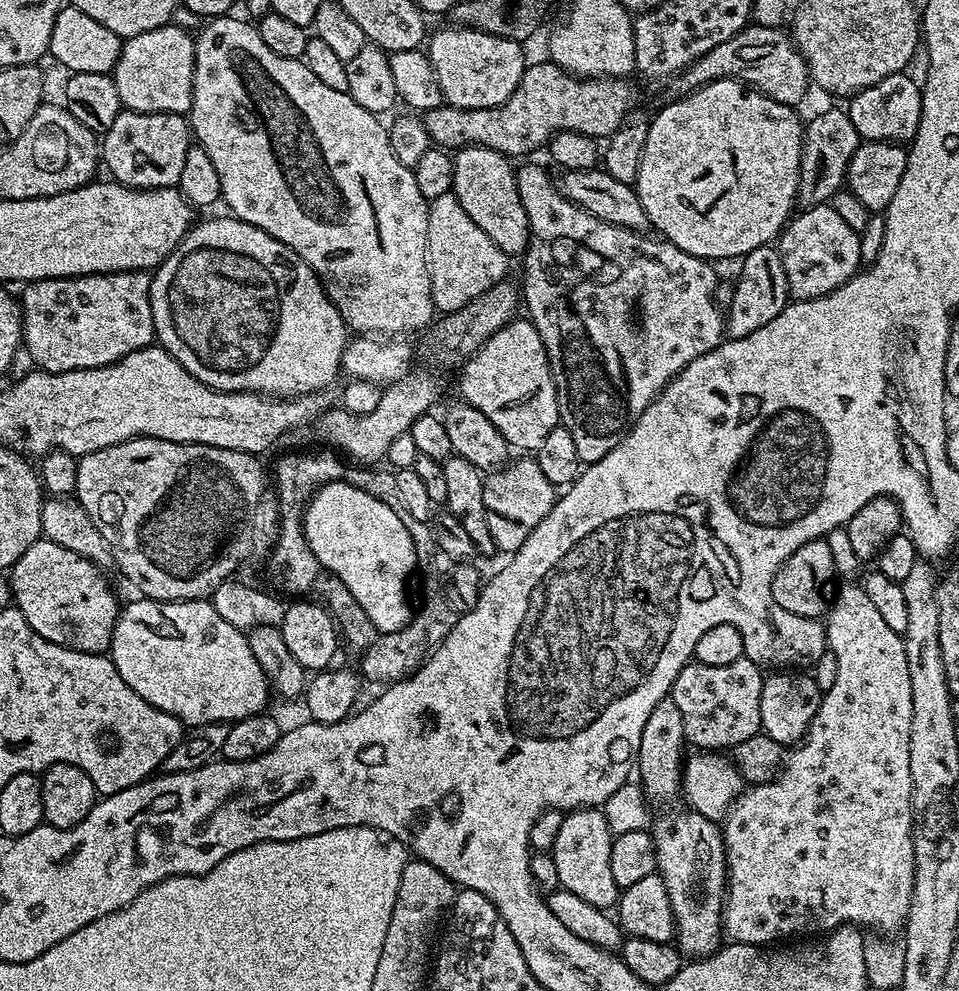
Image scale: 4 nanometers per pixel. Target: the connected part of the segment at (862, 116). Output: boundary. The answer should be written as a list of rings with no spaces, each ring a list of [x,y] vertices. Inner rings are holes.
[[[904,72],[890,74],[890,78],[882,78],[882,82],[874,82],[874,86],[866,86],[866,90],[851,97],[847,101],[846,111],[861,141],[887,140],[903,145],[916,136],[918,122],[922,118],[922,88]]]

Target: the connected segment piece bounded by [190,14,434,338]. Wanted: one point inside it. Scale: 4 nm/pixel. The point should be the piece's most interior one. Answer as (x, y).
(304, 162)

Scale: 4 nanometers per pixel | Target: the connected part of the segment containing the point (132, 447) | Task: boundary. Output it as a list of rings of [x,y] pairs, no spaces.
[[[137,436],[134,440],[127,440],[102,450],[94,450],[90,454],[79,457],[78,482],[76,483],[75,499],[90,514],[94,526],[98,526],[98,534],[108,544],[111,559],[116,560],[120,572],[137,588],[141,597],[150,600],[198,600],[207,597],[223,581],[235,577],[236,572],[251,556],[263,557],[275,545],[278,539],[279,502],[277,491],[270,472],[264,469],[259,455],[238,450],[222,450],[218,446],[209,444],[179,444],[155,440],[149,436]]]

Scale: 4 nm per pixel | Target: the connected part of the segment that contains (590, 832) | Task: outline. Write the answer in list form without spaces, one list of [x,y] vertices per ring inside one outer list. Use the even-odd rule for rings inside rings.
[[[599,807],[569,811],[550,849],[554,866],[558,869],[560,887],[570,890],[570,894],[578,894],[578,898],[590,902],[590,906],[615,909],[622,890],[614,882],[614,873],[610,870],[610,846],[613,839],[610,826]]]

